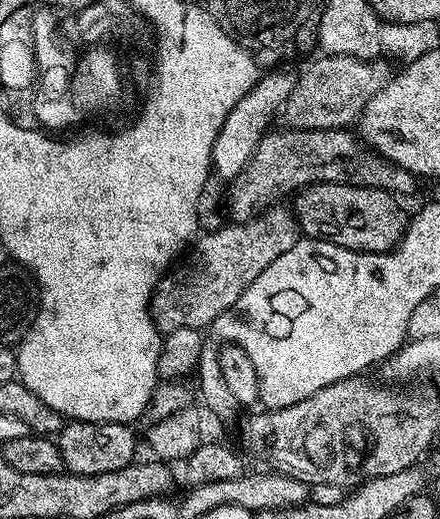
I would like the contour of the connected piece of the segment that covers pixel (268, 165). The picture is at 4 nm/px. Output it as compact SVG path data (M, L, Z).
M282 127L282 132L269 130L258 143L257 149L251 154L250 160L239 174L227 184L227 216L232 223L246 224L256 216L266 212L278 203L280 196L292 197L309 187L310 184L362 184L365 188L381 188L392 192L398 198L406 198L416 190L418 181L413 173L384 160L378 152L366 146L352 131L344 128L324 128L323 130L303 130L302 128Z

